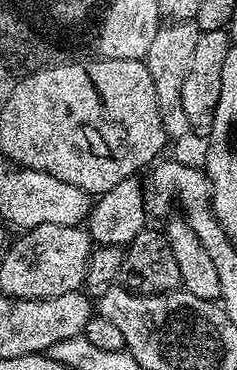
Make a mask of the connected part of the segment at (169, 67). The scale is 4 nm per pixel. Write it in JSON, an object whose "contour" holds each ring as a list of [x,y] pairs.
{"contour":[[[170,21],[159,24],[156,39],[152,39],[152,47],[148,47],[148,55],[144,58],[148,75],[152,75],[152,83],[156,86],[160,123],[164,123],[164,131],[171,142],[191,136],[188,115],[184,111],[184,78],[188,75],[188,66],[192,63],[192,55],[196,51],[199,32],[194,21]]]}

